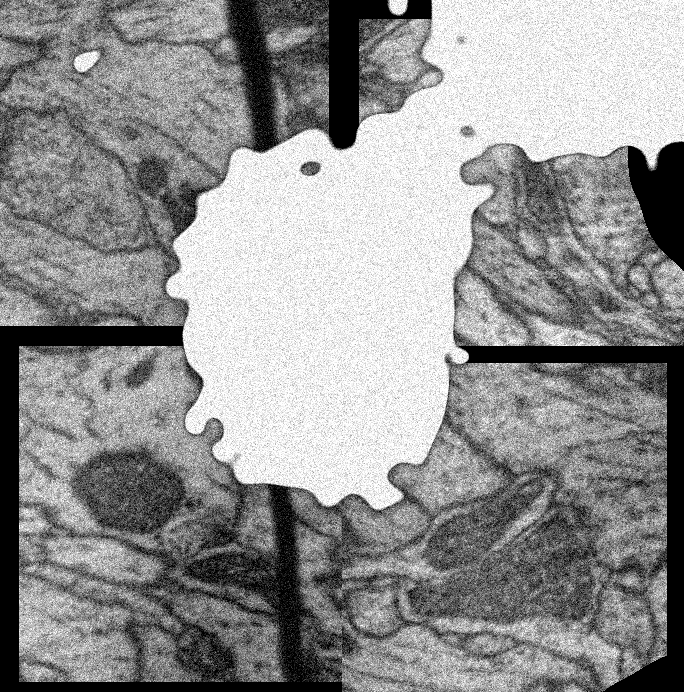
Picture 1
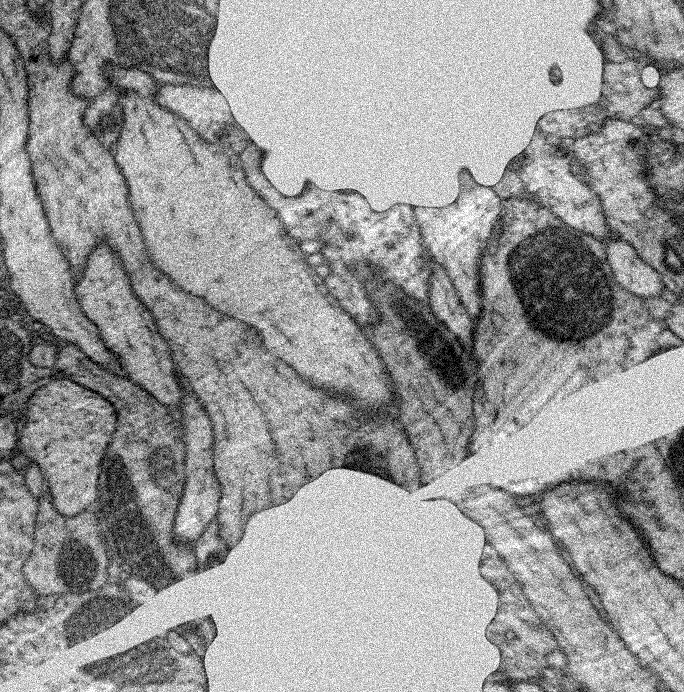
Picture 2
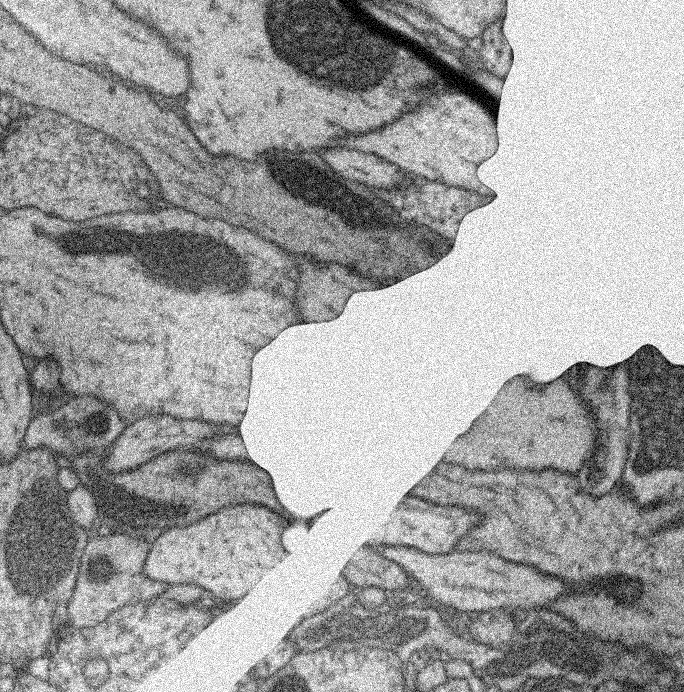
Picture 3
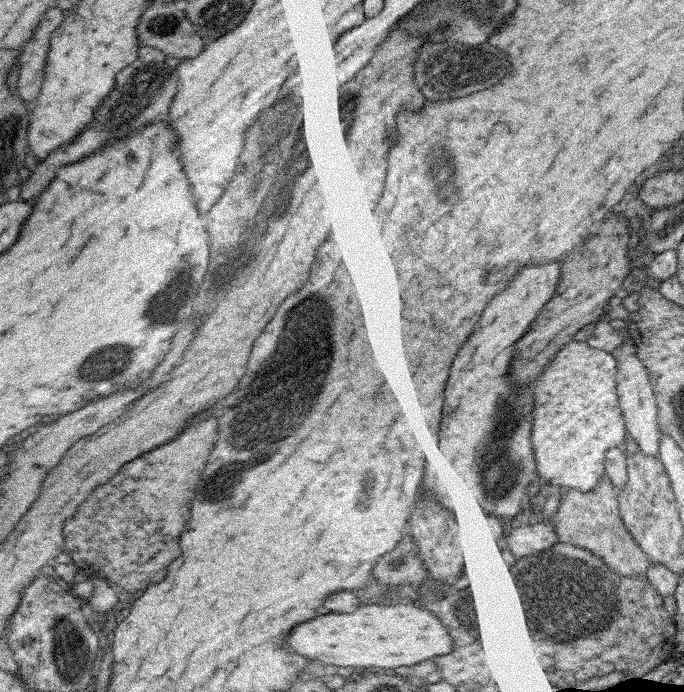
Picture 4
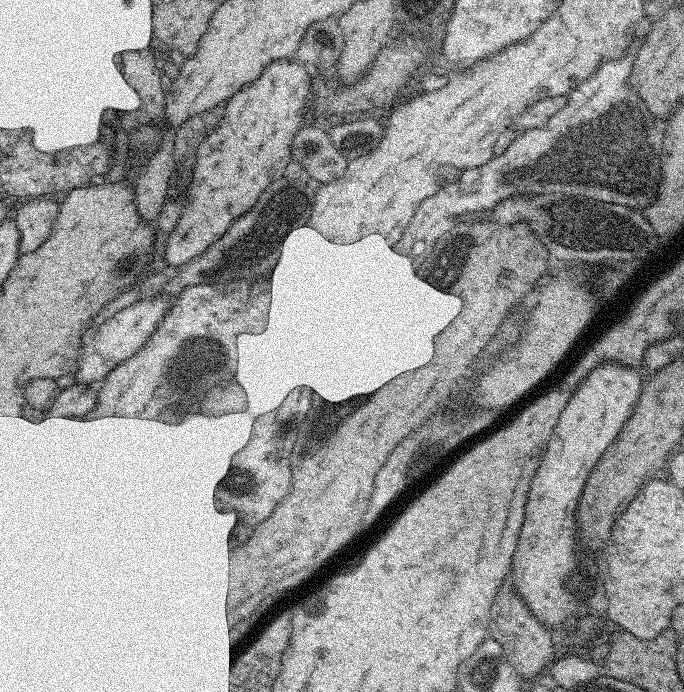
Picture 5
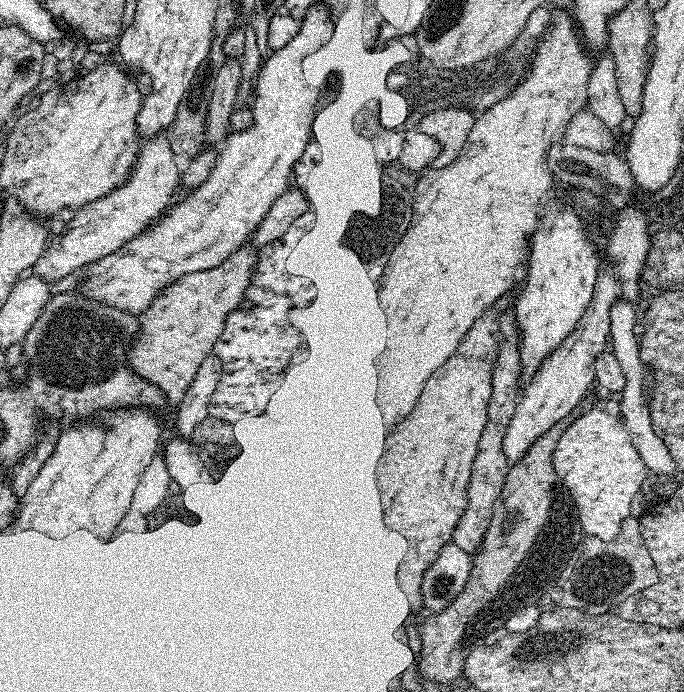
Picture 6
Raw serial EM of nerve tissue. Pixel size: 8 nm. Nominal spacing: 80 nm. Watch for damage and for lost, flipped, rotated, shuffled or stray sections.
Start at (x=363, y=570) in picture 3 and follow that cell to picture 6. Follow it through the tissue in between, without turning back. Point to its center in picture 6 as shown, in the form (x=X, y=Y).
(x=535, y=528)

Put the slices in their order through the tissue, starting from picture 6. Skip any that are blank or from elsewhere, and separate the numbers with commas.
6, 2, 3, 1, 5, 4

